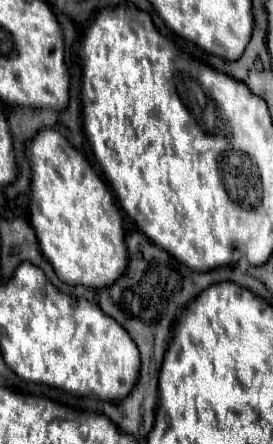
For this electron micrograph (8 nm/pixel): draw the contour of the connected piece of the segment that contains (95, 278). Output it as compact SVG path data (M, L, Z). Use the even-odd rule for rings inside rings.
M42 129L28 143L28 159L32 161L32 201L30 201L30 223L36 231L38 243L46 259L52 263L60 281L68 285L86 285L92 289L110 287L120 279L124 269L128 267L128 253L124 241L122 215L116 205L116 199L110 187L98 177L96 169L78 153L68 141L54 129Z

